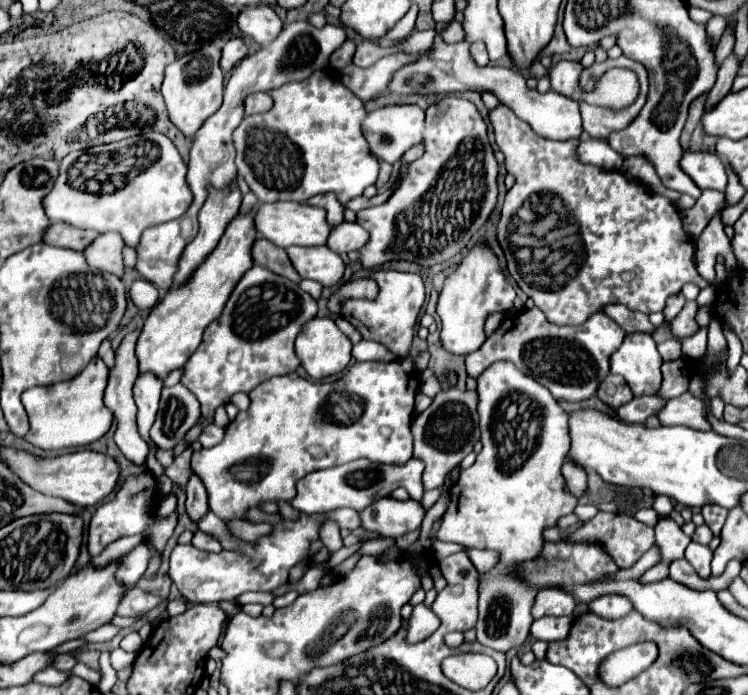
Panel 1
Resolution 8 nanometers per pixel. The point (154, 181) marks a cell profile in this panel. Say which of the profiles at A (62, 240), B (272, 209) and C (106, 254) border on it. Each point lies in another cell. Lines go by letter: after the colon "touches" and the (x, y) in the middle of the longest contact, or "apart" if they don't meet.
A: touches (76, 226)
B: apart
C: touches (115, 232)

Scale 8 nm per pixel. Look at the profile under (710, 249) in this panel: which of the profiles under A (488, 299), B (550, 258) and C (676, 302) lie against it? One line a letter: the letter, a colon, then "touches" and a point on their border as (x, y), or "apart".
A: apart
B: touches (696, 266)
C: apart

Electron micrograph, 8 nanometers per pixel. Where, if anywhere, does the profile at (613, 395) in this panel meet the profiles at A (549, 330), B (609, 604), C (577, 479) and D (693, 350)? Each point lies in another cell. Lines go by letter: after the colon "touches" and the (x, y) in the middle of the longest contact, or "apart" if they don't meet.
A: touches (600, 382)
B: apart
C: apart
D: apart

